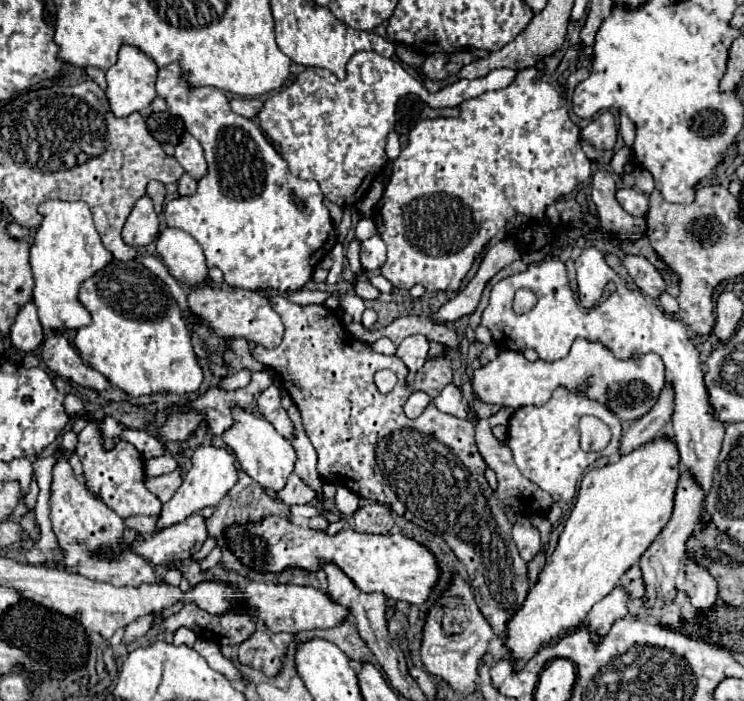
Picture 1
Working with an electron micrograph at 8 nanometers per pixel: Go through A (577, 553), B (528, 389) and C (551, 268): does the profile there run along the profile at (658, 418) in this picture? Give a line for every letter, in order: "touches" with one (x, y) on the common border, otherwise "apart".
A: touches (646, 442)
B: touches (650, 409)
C: touches (673, 407)

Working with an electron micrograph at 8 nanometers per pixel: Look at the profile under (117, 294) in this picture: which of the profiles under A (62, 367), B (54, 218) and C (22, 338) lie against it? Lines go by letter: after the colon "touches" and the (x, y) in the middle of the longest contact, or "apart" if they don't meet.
A: touches (91, 366)
B: touches (81, 302)
C: apart

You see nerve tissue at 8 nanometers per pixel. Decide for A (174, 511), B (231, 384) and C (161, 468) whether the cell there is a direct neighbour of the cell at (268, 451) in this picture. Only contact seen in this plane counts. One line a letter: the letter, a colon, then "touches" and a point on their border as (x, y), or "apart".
A: touches (236, 460)
B: apart
C: apart

